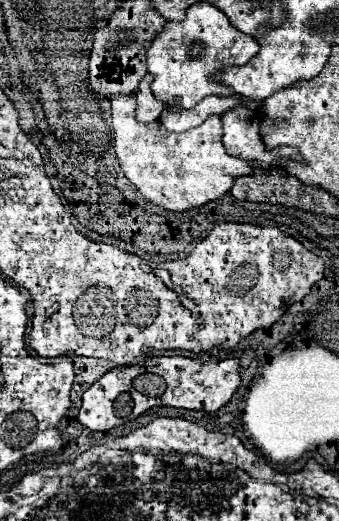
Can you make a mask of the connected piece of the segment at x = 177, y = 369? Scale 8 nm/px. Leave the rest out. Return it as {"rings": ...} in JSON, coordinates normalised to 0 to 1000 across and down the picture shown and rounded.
{"rings":[[[472,683],[460,695],[460,714],[484,733],[484,756],[472,760],[484,779],[507,783],[555,783],[555,787],[602,787],[602,791],[637,791],[655,783],[696,745],[708,741],[708,699],[696,687],[667,687],[649,695],[596,695],[596,691],[566,691],[566,687],[537,687],[537,683]]]}

